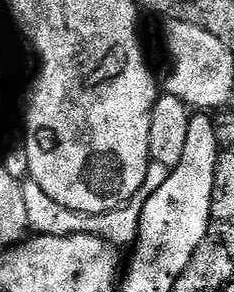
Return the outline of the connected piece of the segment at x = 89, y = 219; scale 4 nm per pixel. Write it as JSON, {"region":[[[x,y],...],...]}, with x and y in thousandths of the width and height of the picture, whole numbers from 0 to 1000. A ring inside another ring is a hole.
{"region":[[[641,551],[628,603],[611,616],[594,658],[577,658],[577,671],[560,671],[551,692],[487,719],[385,736],[321,726],[303,712],[269,712],[269,699],[252,699],[252,685],[218,685],[218,671],[201,671],[201,658],[184,658],[184,644],[167,644],[167,630],[150,630],[137,616],[111,620],[94,634],[90,654],[98,658],[98,699],[115,699],[124,784],[145,805],[214,801],[218,808],[303,812],[325,801],[385,801],[389,808],[423,808],[504,849],[564,846],[568,832],[585,825],[611,712],[637,675],[679,644],[697,644],[697,616],[714,616],[722,589],[726,582],[697,562]]]}

